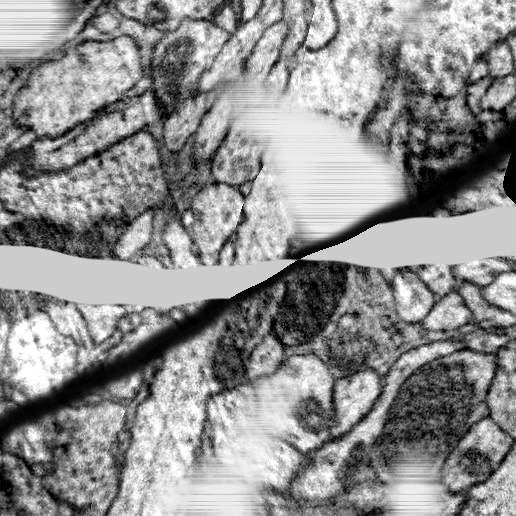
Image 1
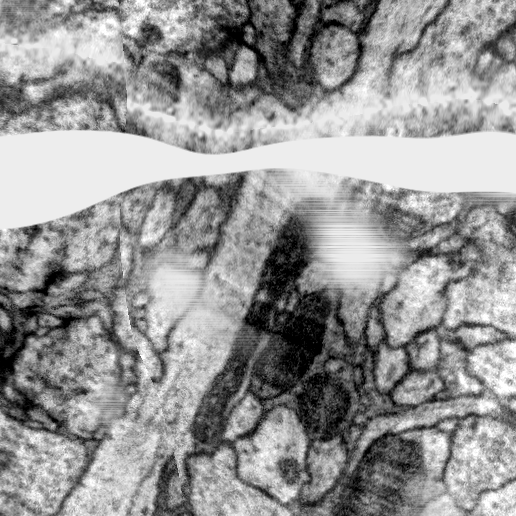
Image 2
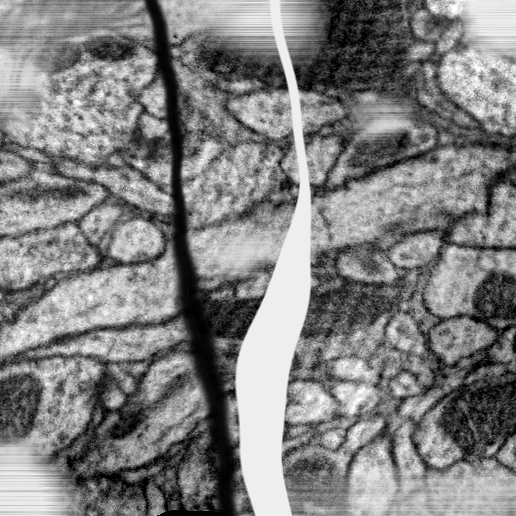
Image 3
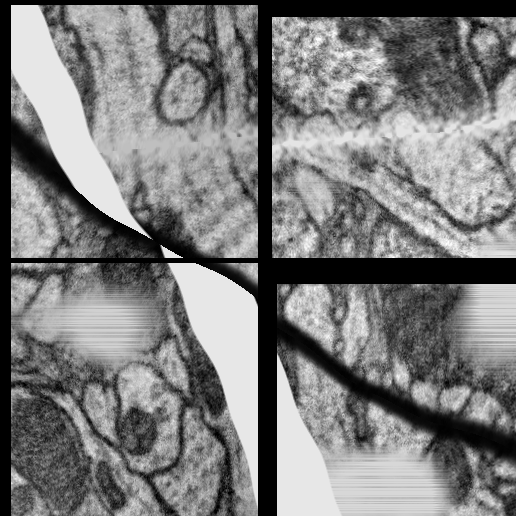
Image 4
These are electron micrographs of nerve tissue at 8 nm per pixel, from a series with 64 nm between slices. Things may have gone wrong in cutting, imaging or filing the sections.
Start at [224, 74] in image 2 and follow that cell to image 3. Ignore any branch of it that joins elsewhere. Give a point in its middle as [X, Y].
[150, 127]

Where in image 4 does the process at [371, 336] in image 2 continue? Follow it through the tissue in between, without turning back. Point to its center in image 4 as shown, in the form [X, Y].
[62, 251]

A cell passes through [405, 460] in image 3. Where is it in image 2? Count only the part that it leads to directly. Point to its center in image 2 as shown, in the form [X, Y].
[452, 365]

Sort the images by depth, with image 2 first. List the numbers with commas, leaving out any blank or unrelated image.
2, 1, 4, 3

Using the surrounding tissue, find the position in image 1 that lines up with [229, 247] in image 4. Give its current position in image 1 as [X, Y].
[276, 217]

